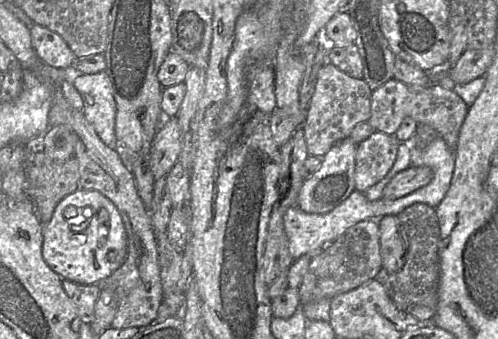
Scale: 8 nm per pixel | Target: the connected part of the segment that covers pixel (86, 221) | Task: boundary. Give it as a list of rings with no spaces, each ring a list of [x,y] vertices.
[[[78,189],[64,197],[57,204],[50,222],[43,226],[43,258],[61,279],[77,284],[99,284],[122,266],[127,253],[128,237],[121,214],[111,200],[96,190]]]

